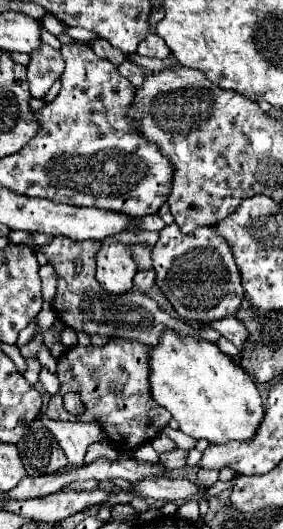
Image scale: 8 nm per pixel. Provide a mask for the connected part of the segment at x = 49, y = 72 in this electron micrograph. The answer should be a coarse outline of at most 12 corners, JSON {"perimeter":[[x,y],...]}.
{"perimeter":[[49,44],[31,54],[31,96],[43,98],[65,62]]}

